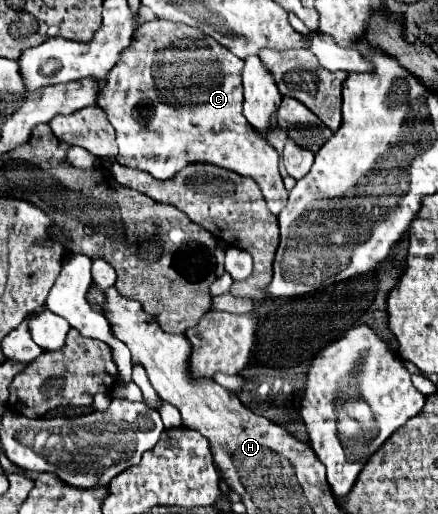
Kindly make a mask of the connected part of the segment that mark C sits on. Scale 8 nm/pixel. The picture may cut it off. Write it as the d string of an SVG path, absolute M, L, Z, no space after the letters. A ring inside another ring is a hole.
M161 18L145 22L139 28L139 38L135 38L135 46L131 46L131 50L125 50L121 54L119 62L115 64L115 68L111 70L109 84L105 82L103 88L99 88L97 106L103 108L103 112L107 114L109 124L115 128L115 134L117 134L119 154L115 156L115 162L119 162L123 166L129 166L129 168L137 168L137 170L149 172L157 180L169 180L169 178L173 178L177 172L181 172L189 164L213 164L213 166L225 168L225 170L233 170L233 172L237 172L241 176L255 178L255 182L259 182L259 188L263 190L263 196L267 200L267 208L273 214L279 214L283 210L283 206L287 204L287 190L283 186L283 180L281 180L281 174L279 174L279 166L277 166L279 156L277 156L275 148L269 142L267 142L267 146L263 146L263 142L259 142L259 138L255 138L255 130L251 130L251 126L247 126L247 120L243 118L243 112L241 112L243 110L241 108L241 104L243 104L243 86L241 86L239 78L241 78L241 72L243 72L243 60L237 58L235 54L231 54L225 46L217 44L211 38L201 38L201 36L191 34L191 32L179 32L175 36L167 36L167 30L195 30L195 28L189 28L189 26L183 26L183 24L175 24L175 22L163 22Z

